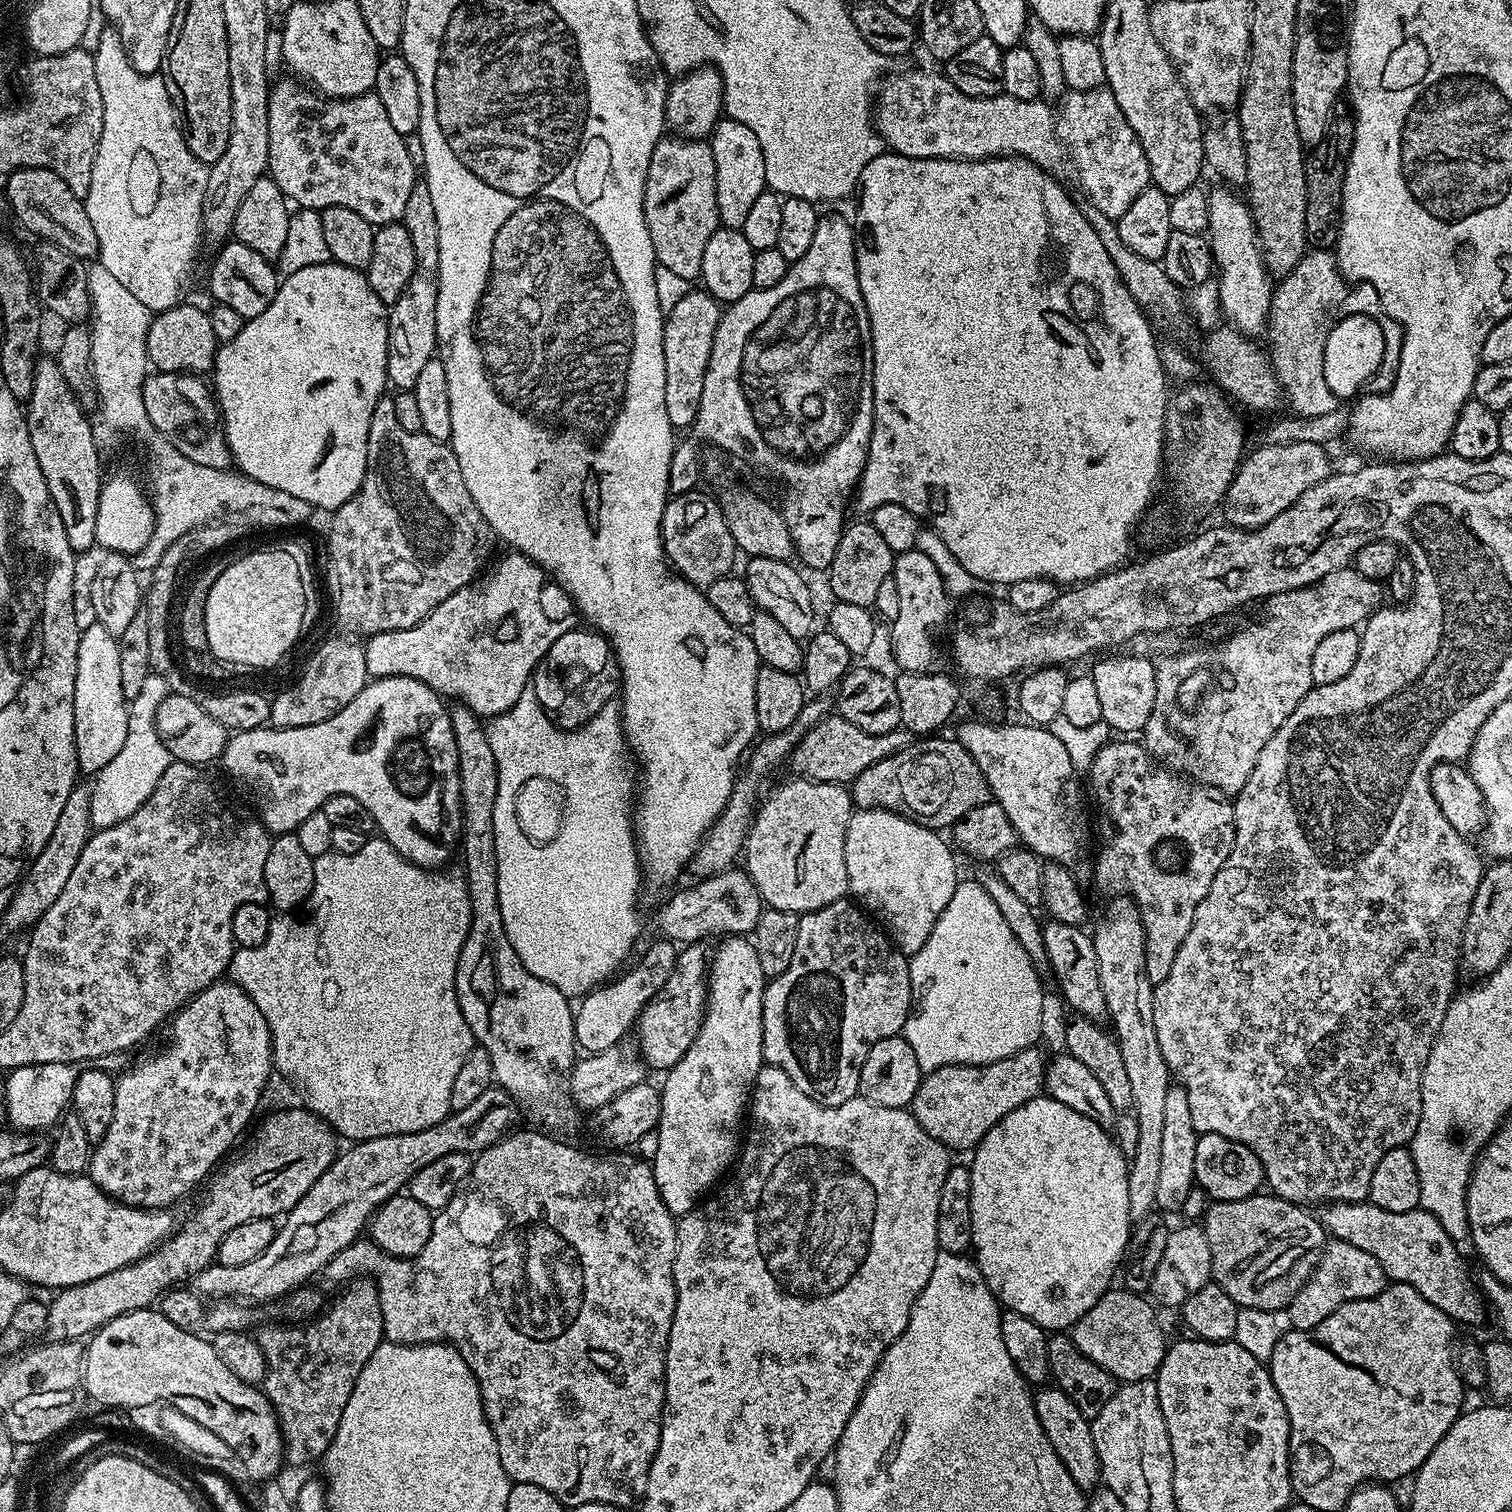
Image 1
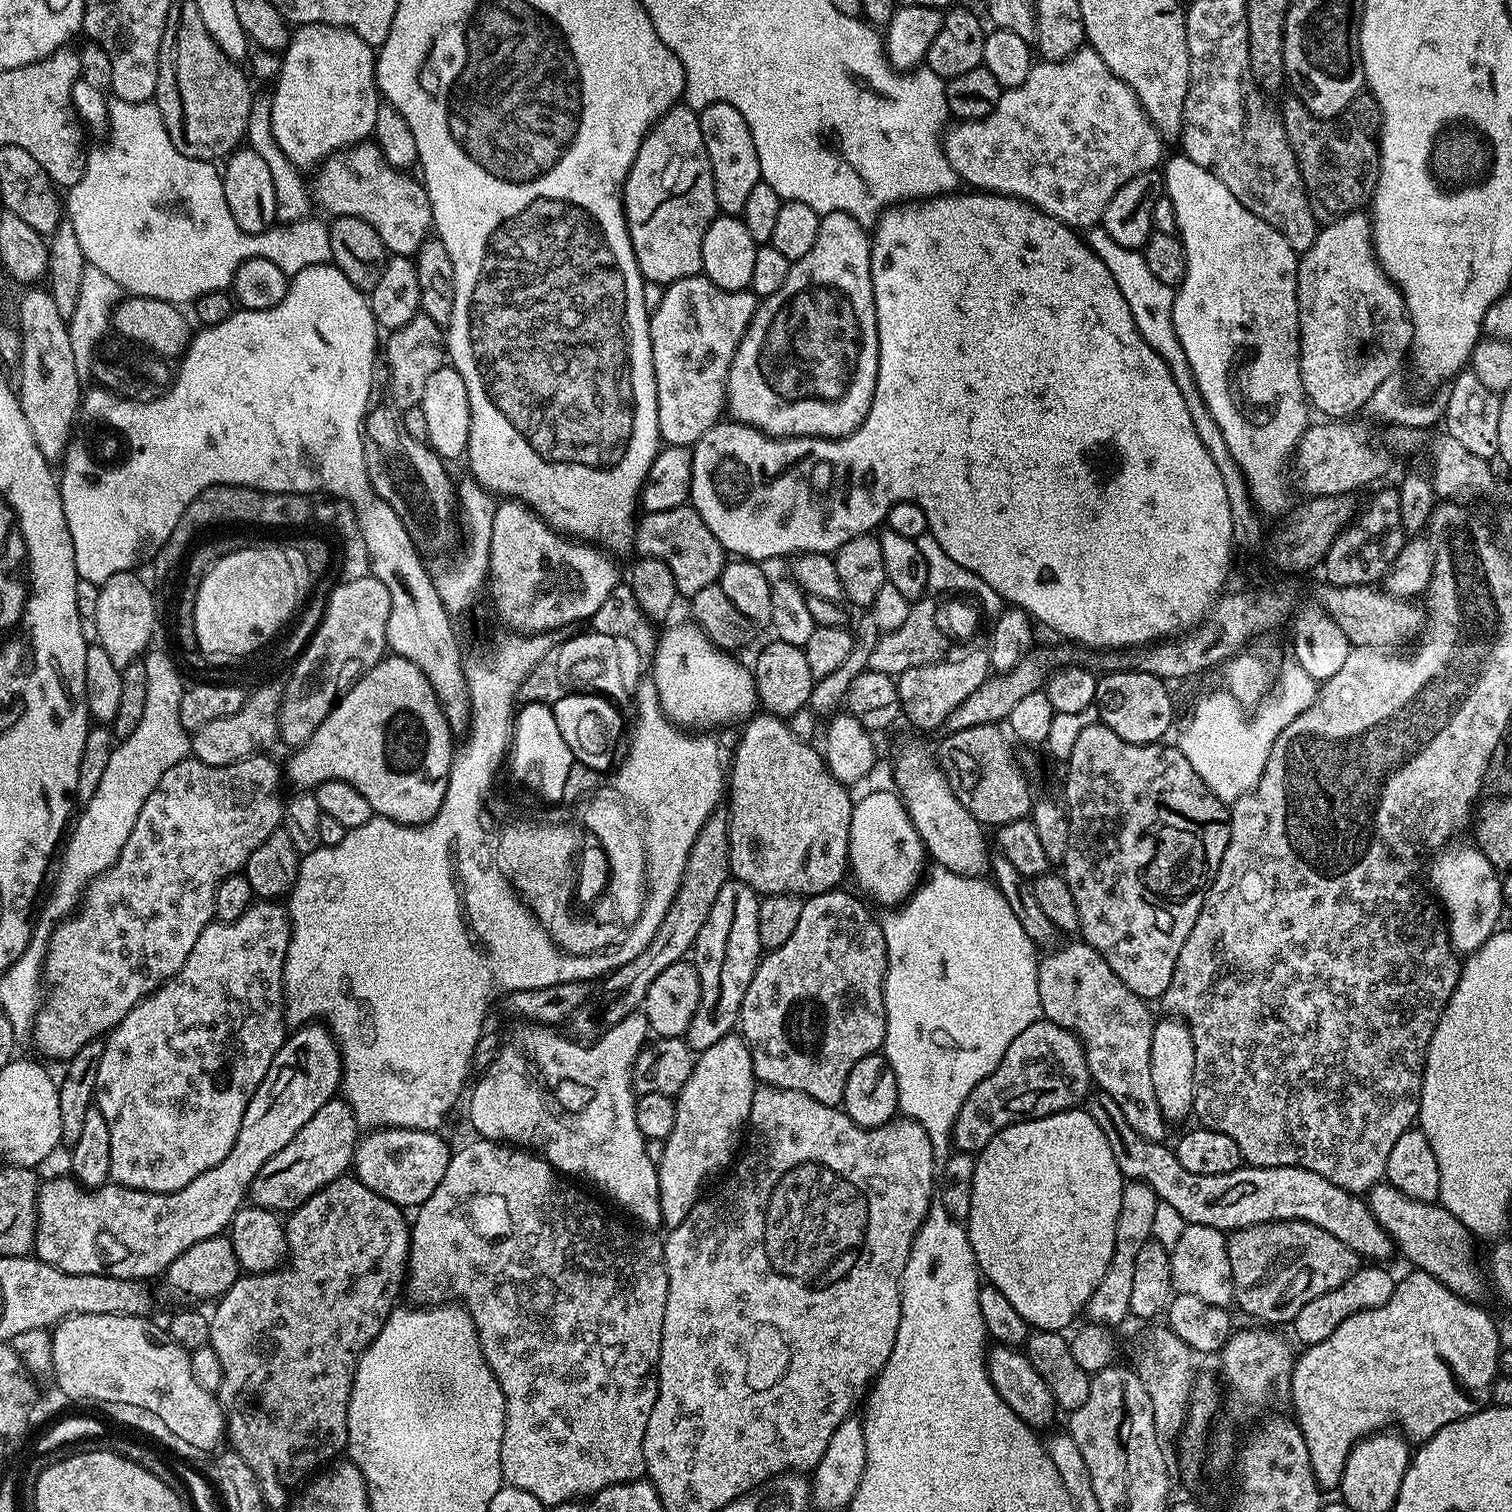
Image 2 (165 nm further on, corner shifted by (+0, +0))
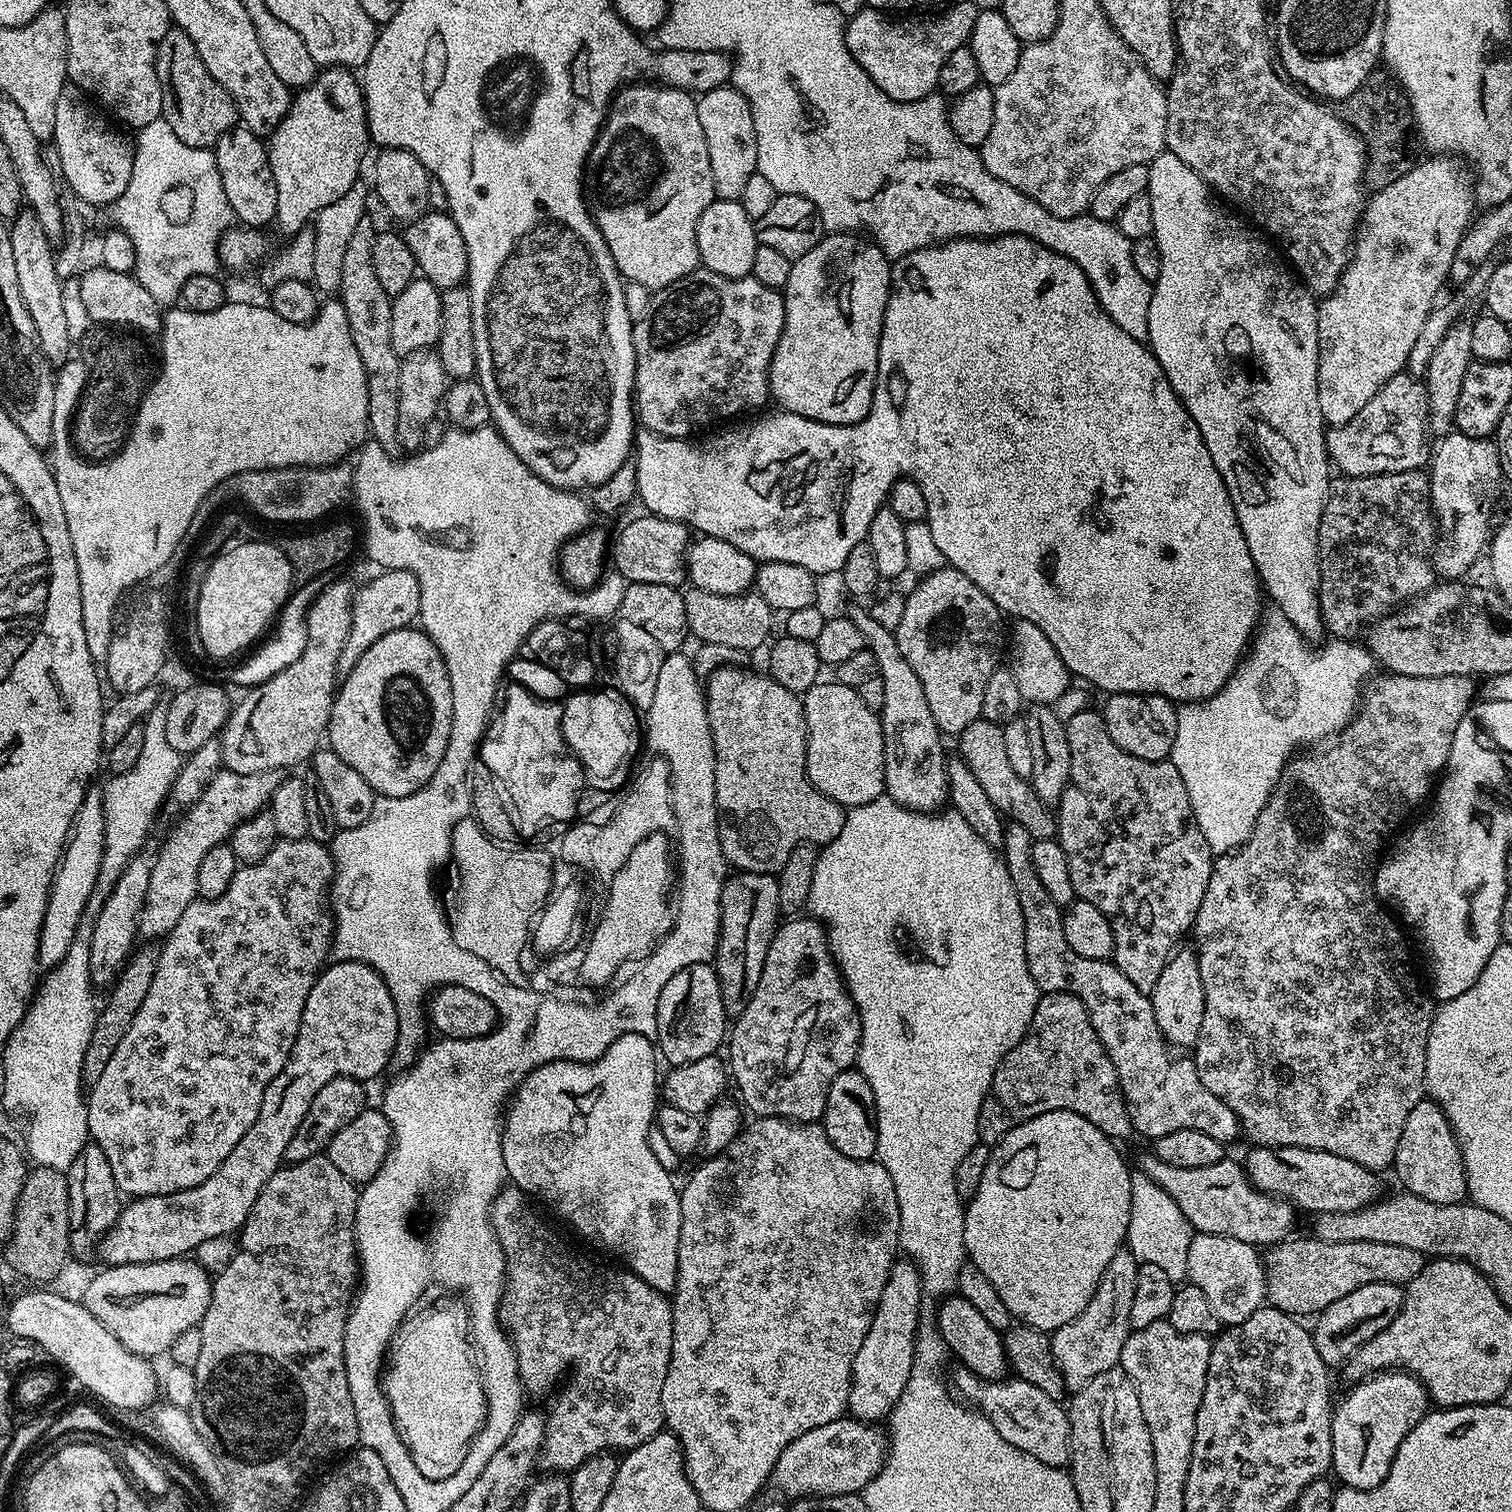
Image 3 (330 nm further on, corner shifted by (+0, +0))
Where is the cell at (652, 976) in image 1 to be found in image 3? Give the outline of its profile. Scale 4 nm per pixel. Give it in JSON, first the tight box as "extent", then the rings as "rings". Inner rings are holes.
{"extent":[654,963,730,1065],"rings":[[[695,963],[680,970],[662,986],[662,994],[658,994],[654,1040],[659,1055],[663,1059],[665,1056],[669,1065],[689,1064],[698,1062],[698,1058],[717,1055],[725,1043],[729,1024],[730,1018],[722,1006],[720,983],[711,963]]]}

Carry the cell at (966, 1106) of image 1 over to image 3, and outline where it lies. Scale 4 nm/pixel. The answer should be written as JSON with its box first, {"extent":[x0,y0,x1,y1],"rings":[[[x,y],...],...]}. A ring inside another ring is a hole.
{"extent":[978,992,1133,1146],"rings":[[[1046,992],[1041,995],[1034,1010],[1034,1018],[1028,1027],[1028,1034],[1023,1040],[1002,1058],[998,1070],[994,1074],[994,1082],[986,1094],[980,1107],[978,1126],[980,1140],[992,1146],[1014,1126],[1026,1122],[1030,1118],[1038,1118],[1038,1114],[1046,1114],[1054,1110],[1070,1110],[1079,1116],[1085,1116],[1102,1134],[1111,1136],[1113,1141],[1120,1142],[1123,1136],[1133,1135],[1130,1114],[1124,1105],[1124,1095],[1118,1082],[1118,1074],[1114,1070],[1114,1062],[1106,1054],[1094,1026],[1090,1022],[1090,1014],[1086,1014],[1086,1006],[1074,994],[1069,992]]]}

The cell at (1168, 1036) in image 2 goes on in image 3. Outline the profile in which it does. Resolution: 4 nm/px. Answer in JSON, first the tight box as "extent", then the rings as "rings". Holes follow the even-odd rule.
{"extent":[1150,947,1204,1050],"rings":[[[1191,947],[1183,948],[1173,952],[1166,962],[1162,975],[1158,977],[1158,986],[1154,986],[1150,999],[1154,1006],[1154,1018],[1158,1018],[1158,1030],[1162,1030],[1164,1039],[1173,1049],[1192,1050],[1195,1049],[1198,1034],[1202,1030],[1204,987],[1195,951]]]}

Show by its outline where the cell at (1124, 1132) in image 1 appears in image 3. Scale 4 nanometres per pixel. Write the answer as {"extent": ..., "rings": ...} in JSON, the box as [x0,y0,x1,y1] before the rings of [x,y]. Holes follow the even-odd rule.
{"extent":[1002,822,1241,1145],"rings":[[[1012,822],[1005,827],[1002,859],[1010,874],[1014,894],[1018,894],[1018,906],[1022,906],[1026,962],[1036,987],[1041,993],[1069,992],[1086,1006],[1086,1014],[1090,1014],[1090,1022],[1110,1062],[1114,1062],[1133,1133],[1141,1132],[1154,1142],[1166,1134],[1174,1134],[1174,1130],[1193,1128],[1210,1134],[1210,1138],[1222,1145],[1231,1145],[1231,1140],[1241,1135],[1239,1118],[1218,1094],[1210,1094],[1210,1090],[1202,1086],[1195,1059],[1188,1057],[1187,1060],[1184,1057],[1187,1055],[1170,1051],[1162,1030],[1158,1030],[1158,1018],[1154,1018],[1149,993],[1138,990],[1112,960],[1082,958],[1082,954],[1070,950],[1062,930],[1064,913],[1061,905],[1050,898],[1034,870],[1032,842],[1026,826]]]}

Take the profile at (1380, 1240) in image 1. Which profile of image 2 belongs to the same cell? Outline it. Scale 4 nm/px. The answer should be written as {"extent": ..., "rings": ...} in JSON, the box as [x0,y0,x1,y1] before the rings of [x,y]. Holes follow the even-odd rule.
{"extent":[1086,1091,1394,1262],"rings":[[[1093,1091],[1086,1101],[1086,1110],[1090,1118],[1098,1122],[1102,1134],[1106,1134],[1106,1142],[1110,1142],[1110,1151],[1114,1154],[1114,1162],[1118,1162],[1118,1170],[1125,1181],[1150,1186],[1157,1201],[1174,1206],[1174,1210],[1182,1214],[1185,1224],[1201,1224],[1231,1234],[1237,1228],[1255,1224],[1275,1220],[1301,1220],[1338,1238],[1338,1242],[1354,1250],[1365,1261],[1388,1262],[1384,1260],[1394,1256],[1392,1239],[1386,1230],[1382,1230],[1382,1226],[1378,1226],[1367,1203],[1359,1195],[1334,1186],[1334,1182],[1322,1178],[1322,1174],[1314,1174],[1314,1170],[1296,1166],[1241,1166],[1230,1174],[1190,1174],[1190,1170],[1186,1170],[1186,1166],[1178,1162],[1175,1151],[1167,1143],[1147,1140],[1136,1133],[1130,1122],[1126,1122],[1118,1102],[1114,1102],[1110,1094]]]}

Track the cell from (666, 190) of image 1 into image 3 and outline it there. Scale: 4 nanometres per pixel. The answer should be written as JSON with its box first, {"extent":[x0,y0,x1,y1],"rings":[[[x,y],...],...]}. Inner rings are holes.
{"extent":[586,82,717,290],"rings":[[[659,82],[629,83],[612,97],[612,103],[604,117],[604,124],[600,127],[600,132],[592,144],[592,152],[588,156],[586,180],[590,185],[590,211],[592,219],[600,227],[602,238],[614,258],[616,269],[625,281],[642,282],[642,286],[653,290],[669,288],[674,282],[686,278],[686,274],[695,272],[701,267],[696,237],[698,222],[702,218],[702,210],[706,210],[706,206],[710,206],[712,201],[717,199],[714,190],[714,174],[710,170],[710,150],[706,150],[706,134],[702,134],[702,122],[698,122],[696,101],[697,97],[693,93],[686,92],[682,88],[670,88]]]}

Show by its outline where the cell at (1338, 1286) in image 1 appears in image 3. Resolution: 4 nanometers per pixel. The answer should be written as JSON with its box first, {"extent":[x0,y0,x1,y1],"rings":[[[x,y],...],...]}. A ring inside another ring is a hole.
{"extent":[1312,1282,1405,1366],"rings":[[[1370,1282],[1370,1286],[1358,1286],[1358,1290],[1350,1290],[1346,1298],[1338,1298],[1338,1302],[1330,1302],[1323,1312],[1315,1317],[1316,1328],[1312,1332],[1312,1341],[1322,1354],[1322,1362],[1329,1366],[1347,1365],[1352,1357],[1370,1338],[1382,1334],[1394,1318],[1398,1318],[1400,1307],[1404,1304],[1405,1289],[1399,1284],[1386,1282]]]}

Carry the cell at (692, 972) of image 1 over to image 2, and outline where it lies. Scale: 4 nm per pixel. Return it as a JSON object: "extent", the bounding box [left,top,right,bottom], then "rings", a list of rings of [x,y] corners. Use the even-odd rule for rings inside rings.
{"extent":[686,878,762,1054],"rings":[[[729,878],[720,889],[702,930],[690,951],[690,960],[700,979],[700,997],[686,1033],[688,1045],[699,1054],[722,1038],[733,1035],[740,1023],[742,998],[762,959],[758,938],[758,906],[761,897],[749,884]]]}

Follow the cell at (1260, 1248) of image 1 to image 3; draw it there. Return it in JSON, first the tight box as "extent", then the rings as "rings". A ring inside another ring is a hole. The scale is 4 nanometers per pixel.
{"extent":[1262,1238,1426,1318],"rings":[[[1289,1238],[1281,1244],[1271,1245],[1263,1253],[1262,1259],[1267,1303],[1286,1315],[1297,1318],[1319,1314],[1326,1306],[1330,1306],[1330,1302],[1338,1302],[1338,1298],[1346,1298],[1350,1290],[1358,1290],[1358,1286],[1370,1286],[1370,1282],[1406,1286],[1423,1270],[1426,1263],[1425,1257],[1418,1250],[1386,1242],[1296,1239]]]}

